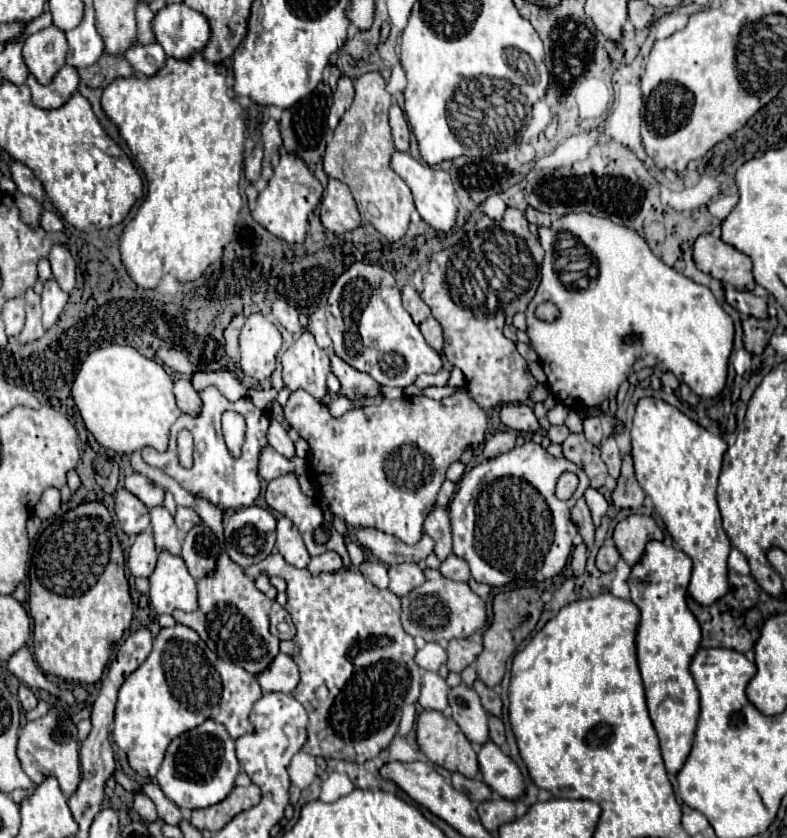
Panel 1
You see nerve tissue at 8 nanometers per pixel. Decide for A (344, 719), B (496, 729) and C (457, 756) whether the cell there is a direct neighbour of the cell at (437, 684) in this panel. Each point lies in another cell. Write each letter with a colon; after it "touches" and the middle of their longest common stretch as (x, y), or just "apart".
A: touches (419, 688)
B: apart
C: touches (434, 709)

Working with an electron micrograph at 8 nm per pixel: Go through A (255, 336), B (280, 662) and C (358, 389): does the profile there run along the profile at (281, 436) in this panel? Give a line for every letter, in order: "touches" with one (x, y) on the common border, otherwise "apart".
A: apart
B: apart
C: apart

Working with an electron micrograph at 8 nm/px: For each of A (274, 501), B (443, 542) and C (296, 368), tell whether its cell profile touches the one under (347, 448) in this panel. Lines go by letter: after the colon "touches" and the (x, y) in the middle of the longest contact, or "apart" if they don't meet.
A: touches (322, 511)
B: touches (424, 519)
C: touches (308, 393)

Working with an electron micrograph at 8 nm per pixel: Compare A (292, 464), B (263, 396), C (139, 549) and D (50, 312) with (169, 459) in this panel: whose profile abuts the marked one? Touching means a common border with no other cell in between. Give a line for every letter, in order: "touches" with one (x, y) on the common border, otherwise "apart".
A: touches (257, 464)
B: touches (256, 406)
C: apart
D: apart

